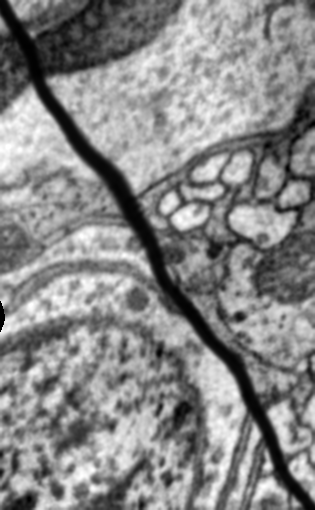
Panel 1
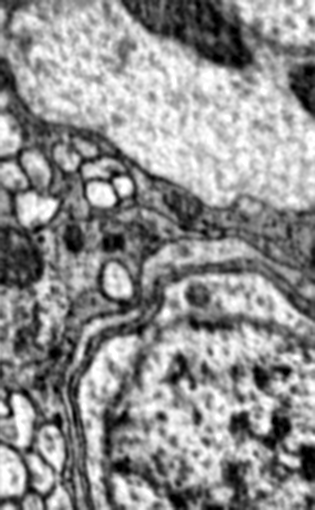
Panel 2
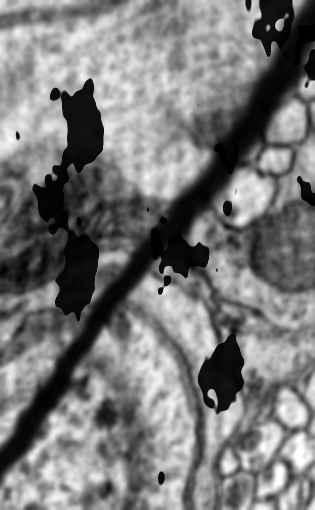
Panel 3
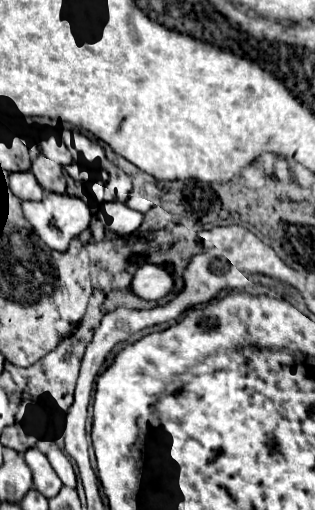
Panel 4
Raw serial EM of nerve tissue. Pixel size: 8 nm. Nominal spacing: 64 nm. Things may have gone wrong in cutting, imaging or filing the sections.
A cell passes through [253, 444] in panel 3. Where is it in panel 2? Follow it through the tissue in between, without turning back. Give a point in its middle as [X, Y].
[42, 477]

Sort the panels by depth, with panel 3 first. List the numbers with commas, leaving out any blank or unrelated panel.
3, 4, 1, 2

